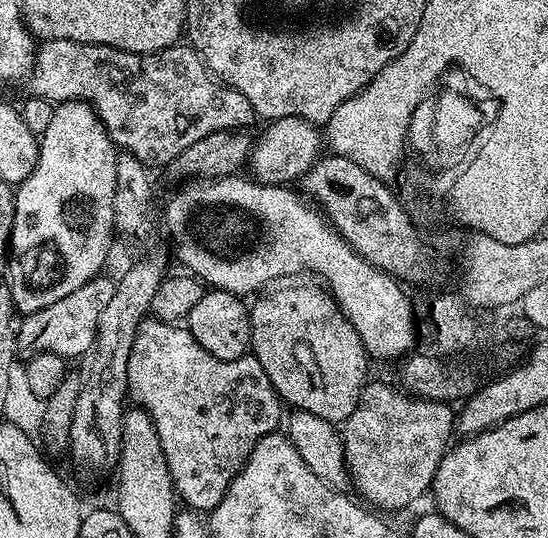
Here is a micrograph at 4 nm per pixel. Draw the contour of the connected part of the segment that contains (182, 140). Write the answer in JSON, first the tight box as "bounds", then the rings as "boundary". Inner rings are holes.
{"bounds":[28,39,256,167],"boundary":[[[56,39],[55,41],[42,41],[37,46],[34,55],[34,67],[28,74],[28,82],[30,81],[29,92],[36,97],[43,97],[55,103],[60,101],[72,101],[81,99],[90,102],[90,106],[96,111],[96,115],[104,123],[104,127],[108,131],[108,135],[113,139],[115,146],[119,150],[136,155],[136,159],[140,159],[140,163],[144,163],[148,167],[154,165],[169,166],[172,159],[176,159],[180,155],[180,151],[184,151],[188,147],[192,147],[192,143],[196,143],[196,139],[204,139],[204,135],[212,135],[216,131],[242,131],[256,121],[256,114],[252,103],[248,103],[248,99],[244,99],[244,95],[240,95],[240,91],[236,91],[231,85],[224,85],[202,62],[202,56],[189,44],[179,43],[173,45],[171,49],[162,49],[159,53],[129,53],[123,49],[113,49],[110,45],[89,45],[88,43],[76,43],[68,39]]]}

